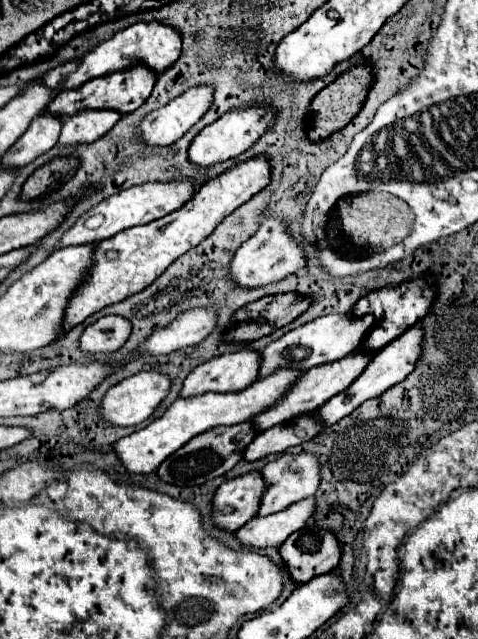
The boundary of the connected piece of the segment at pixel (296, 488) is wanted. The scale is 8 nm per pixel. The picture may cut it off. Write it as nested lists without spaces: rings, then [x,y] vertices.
[[[283,453],[283,455],[279,455],[279,459],[275,459],[263,467],[263,479],[267,483],[267,491],[261,499],[261,507],[259,507],[257,515],[277,513],[305,497],[315,495],[315,491],[319,489],[319,481],[321,481],[321,463],[311,453],[299,453],[299,455]]]

